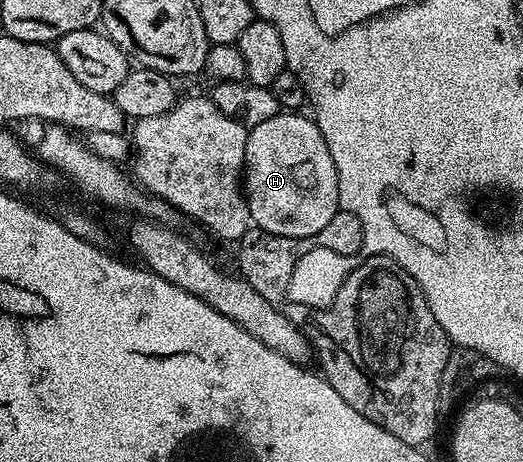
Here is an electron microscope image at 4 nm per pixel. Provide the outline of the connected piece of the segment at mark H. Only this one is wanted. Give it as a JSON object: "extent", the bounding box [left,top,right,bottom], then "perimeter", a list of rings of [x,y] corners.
{"extent":[242,112,341,238],"perimeter":[[[280,112],[248,129],[242,177],[245,179],[245,197],[251,221],[258,229],[277,236],[314,238],[341,209],[339,181],[325,136],[321,136],[317,124],[310,117],[302,118],[301,115],[299,112]]]}

